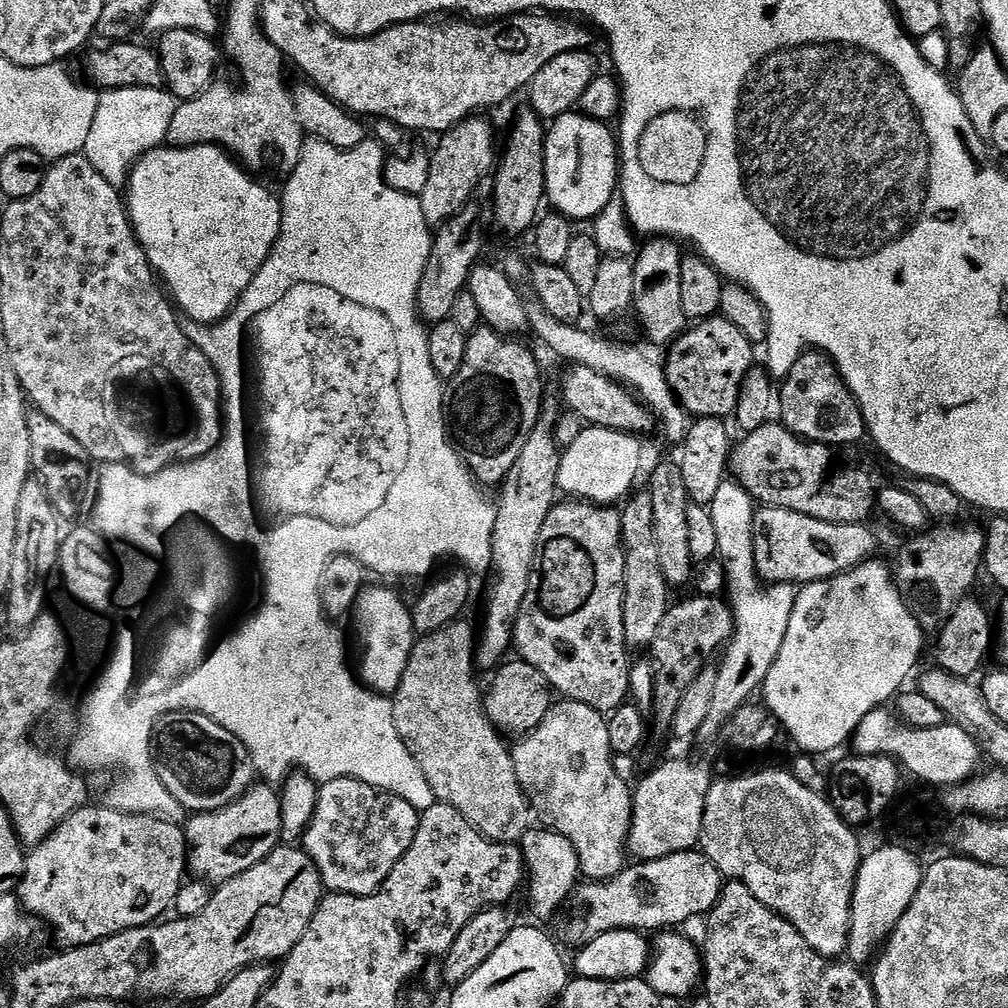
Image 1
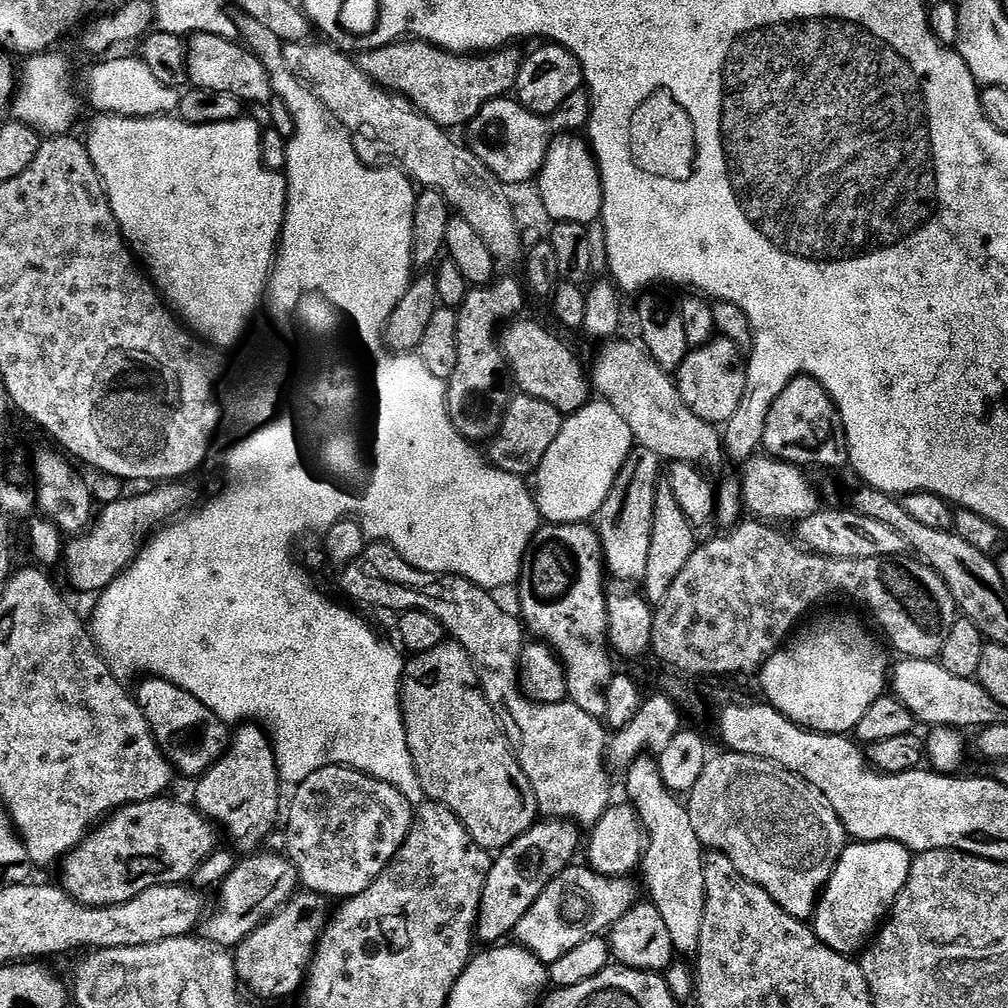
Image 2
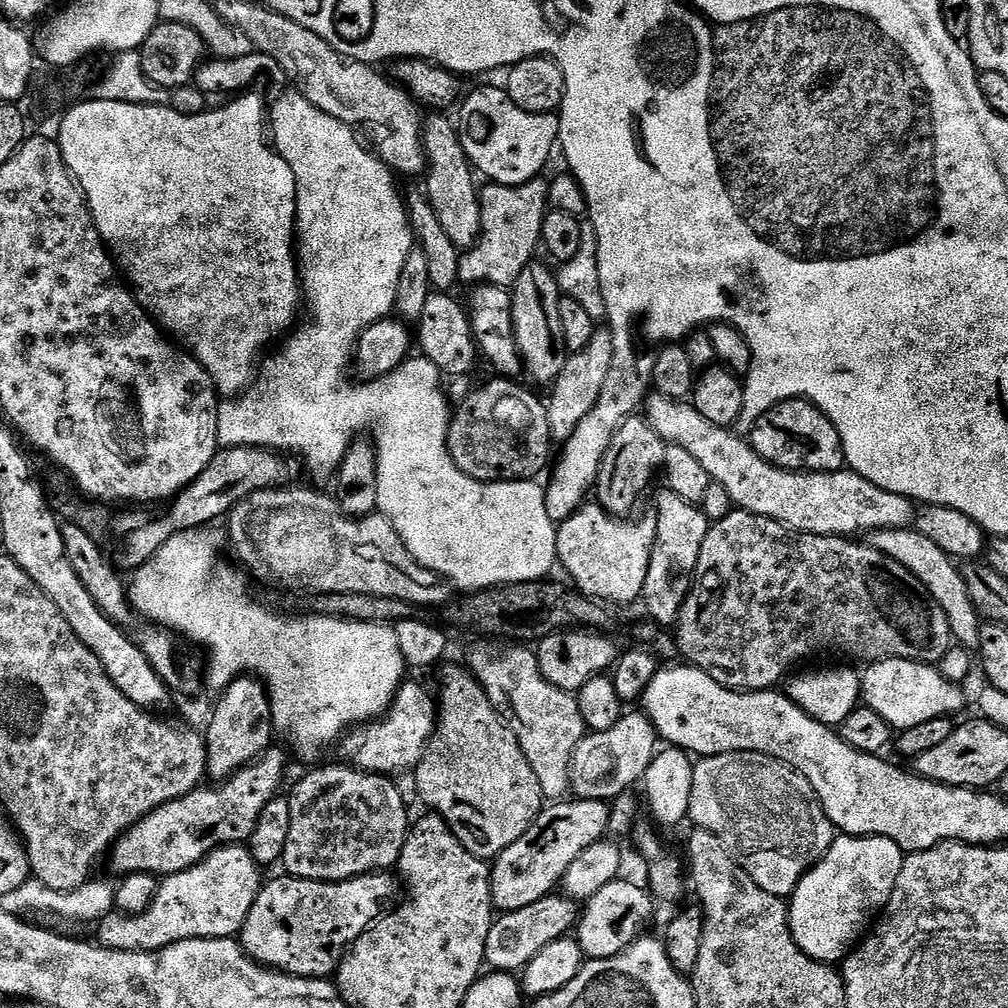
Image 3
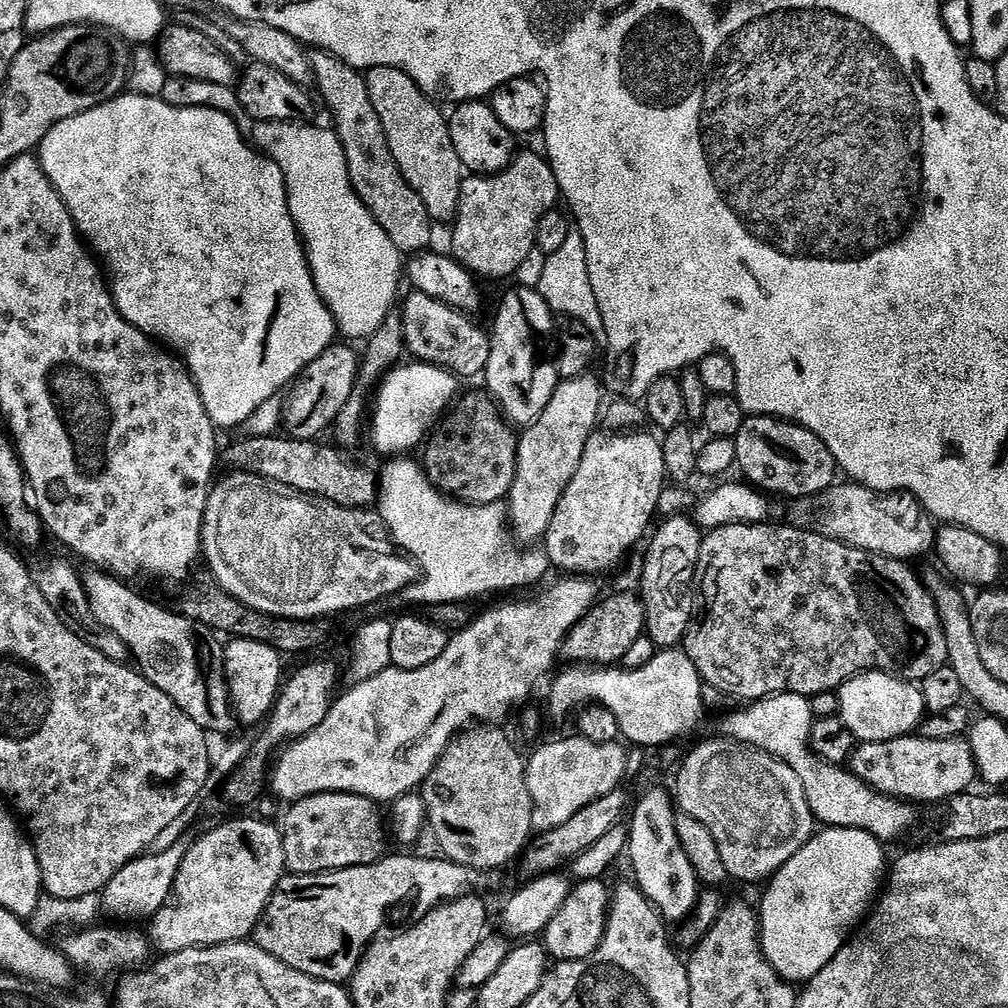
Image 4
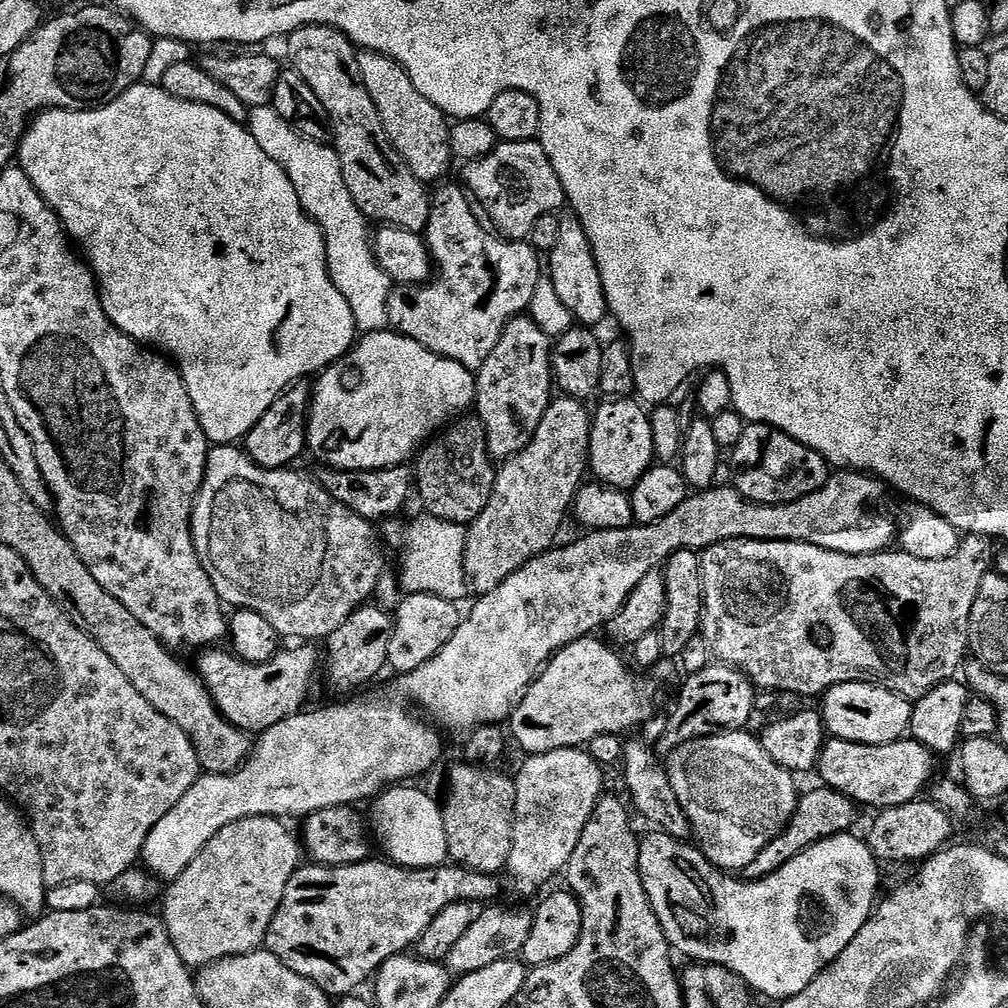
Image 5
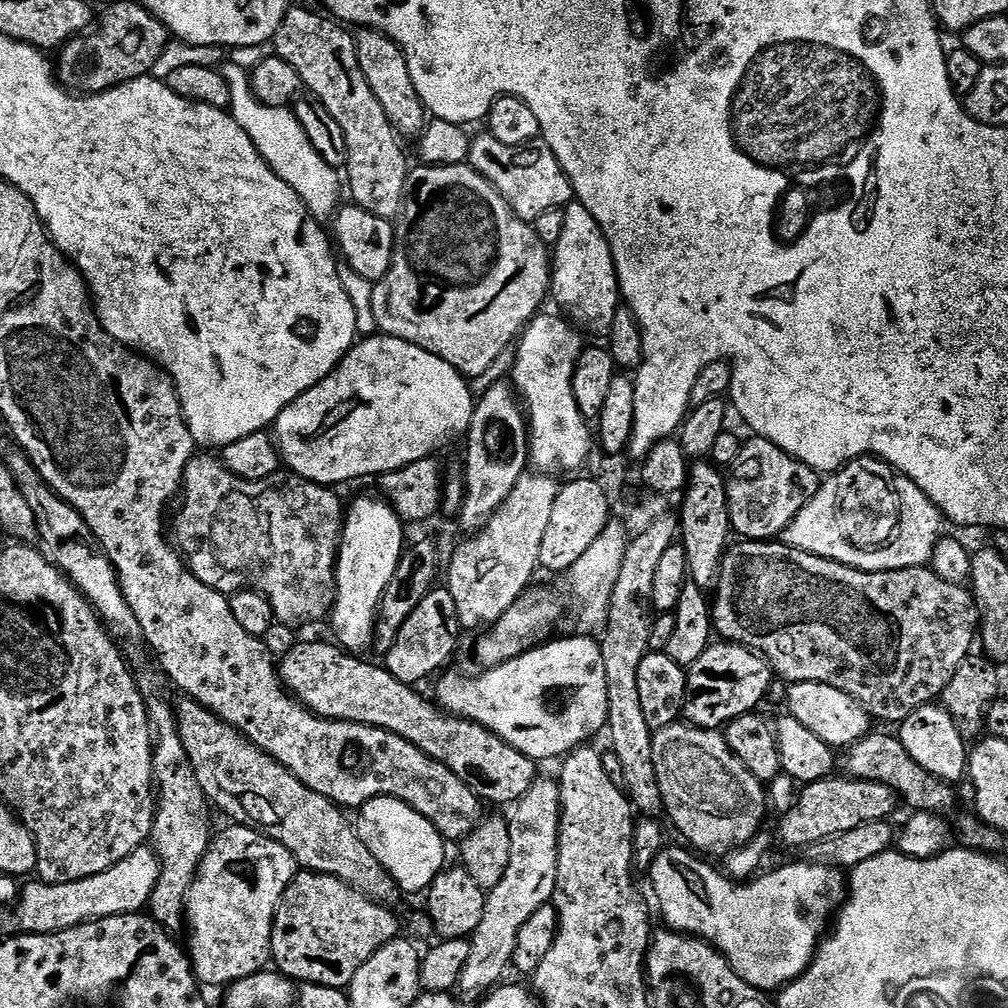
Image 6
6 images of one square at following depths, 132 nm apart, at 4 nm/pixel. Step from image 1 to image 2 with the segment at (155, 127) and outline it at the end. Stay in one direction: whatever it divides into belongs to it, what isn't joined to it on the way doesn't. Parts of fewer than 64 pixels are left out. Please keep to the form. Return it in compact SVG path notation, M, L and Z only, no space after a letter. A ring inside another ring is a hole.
M120 56L117 60L104 58L101 64L92 68L88 76L88 96L100 114L115 114L118 116L159 116L172 114L179 109L181 93L175 88L166 86L166 82L158 82L144 64L143 59L132 56Z

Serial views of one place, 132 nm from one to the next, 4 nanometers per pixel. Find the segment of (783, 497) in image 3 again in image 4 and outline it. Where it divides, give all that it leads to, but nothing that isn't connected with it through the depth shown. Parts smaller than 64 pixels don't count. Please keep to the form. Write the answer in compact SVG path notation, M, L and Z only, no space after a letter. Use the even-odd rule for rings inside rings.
M837 482L815 497L816 509L812 512L812 520L815 531L822 536L829 536L832 540L841 540L844 544L849 544L851 548L866 550L874 554L882 554L886 558L894 558L905 562L916 562L919 556L924 556L933 551L936 547L937 525L933 517L924 511L920 505L920 499L912 496L909 492L875 492L862 484L855 482Z

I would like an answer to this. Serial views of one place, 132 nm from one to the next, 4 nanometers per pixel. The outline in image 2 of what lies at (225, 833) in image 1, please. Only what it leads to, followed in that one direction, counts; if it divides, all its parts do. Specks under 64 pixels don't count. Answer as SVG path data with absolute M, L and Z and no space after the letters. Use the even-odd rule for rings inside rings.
M255 722L245 723L231 733L230 743L224 749L223 756L195 781L195 807L199 808L209 820L215 822L221 829L228 831L228 836L241 848L241 853L252 854L256 848L276 828L276 823L282 820L282 804L280 808L280 788L282 781L280 771L276 769L276 755L267 732Z

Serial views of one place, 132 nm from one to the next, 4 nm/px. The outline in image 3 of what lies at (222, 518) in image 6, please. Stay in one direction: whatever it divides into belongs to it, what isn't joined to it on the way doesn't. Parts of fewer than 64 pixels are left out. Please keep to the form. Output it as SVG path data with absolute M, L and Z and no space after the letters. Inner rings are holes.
M300 486L267 488L250 494L227 517L232 544L236 547L241 562L245 564L243 567L249 573L252 571L256 576L262 575L265 564L269 574L278 583L285 584L288 588L301 588L307 594L374 594L378 598L400 598L402 602L410 602L420 610L436 607L439 609L453 599L453 589L444 577L422 567L406 551L394 526L385 516L346 516L331 495L323 496L320 492L296 487Z

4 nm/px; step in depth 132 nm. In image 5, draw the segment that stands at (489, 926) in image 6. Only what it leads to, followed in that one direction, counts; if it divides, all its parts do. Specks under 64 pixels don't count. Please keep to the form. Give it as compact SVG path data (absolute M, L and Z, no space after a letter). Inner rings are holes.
M563 747L547 751L546 754L533 753L515 773L515 820L510 858L506 870L510 874L515 890L522 896L530 896L548 883L556 874L567 869L582 831L592 820L593 811L600 797L605 793L603 767L589 753L579 748Z

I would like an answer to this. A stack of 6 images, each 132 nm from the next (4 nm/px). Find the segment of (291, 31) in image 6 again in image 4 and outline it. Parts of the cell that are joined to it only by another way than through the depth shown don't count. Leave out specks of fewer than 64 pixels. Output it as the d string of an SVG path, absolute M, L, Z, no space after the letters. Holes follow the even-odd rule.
M313 51L310 56L314 84L320 87L328 108L332 111L331 123L344 147L348 169L352 175L352 185L357 194L374 214L374 218L390 234L394 246L404 254L423 252L432 240L434 222L426 210L426 202L406 182L390 154L388 143L382 130L382 122L370 102L368 81L357 69L351 68L330 52Z

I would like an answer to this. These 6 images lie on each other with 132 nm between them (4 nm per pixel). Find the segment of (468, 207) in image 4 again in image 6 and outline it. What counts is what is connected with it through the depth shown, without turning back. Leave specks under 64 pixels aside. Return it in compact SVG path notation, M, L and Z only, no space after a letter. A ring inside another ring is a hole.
M477 135L472 142L468 164L496 187L514 215L523 220L534 222L546 214L546 210L563 209L574 200L568 175L562 170L556 152L550 150L542 138L518 146L506 146L506 142L498 142L493 136Z

